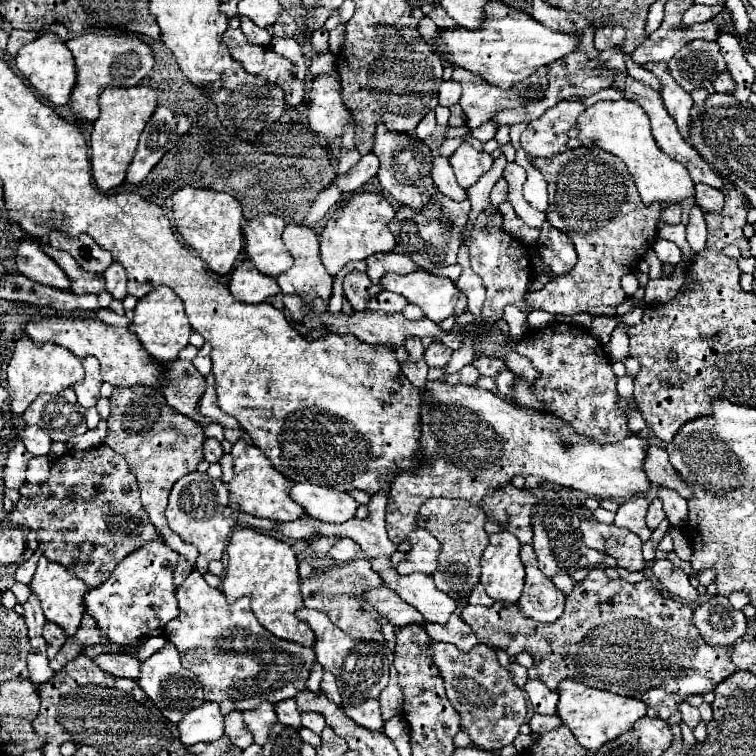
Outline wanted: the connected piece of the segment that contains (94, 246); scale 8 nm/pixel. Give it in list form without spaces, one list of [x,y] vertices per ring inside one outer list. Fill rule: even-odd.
[[[52,229],[48,235],[48,245],[70,253],[80,267],[98,275],[106,271],[108,265],[114,261],[110,251],[102,249],[96,241],[92,241],[90,235],[84,235],[84,233],[78,237],[66,237],[64,233],[58,233],[56,229]]]

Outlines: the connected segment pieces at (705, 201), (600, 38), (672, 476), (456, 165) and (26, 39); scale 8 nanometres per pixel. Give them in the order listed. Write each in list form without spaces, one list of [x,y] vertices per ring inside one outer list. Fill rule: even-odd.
[[[696,185],[696,205],[704,211],[720,213],[724,207],[724,193],[720,189],[712,189],[710,185]]]
[[[606,25],[606,27],[600,27],[594,35],[594,45],[598,51],[604,51],[608,47],[616,47],[624,41],[624,35],[626,31],[620,27],[620,25]]]
[[[650,445],[648,447],[648,453],[646,453],[646,459],[644,459],[644,471],[648,475],[648,479],[654,483],[654,485],[660,485],[660,487],[670,487],[674,491],[678,491],[684,499],[690,499],[692,493],[690,493],[690,487],[680,479],[680,475],[674,471],[674,467],[670,465],[668,461],[668,453],[660,447],[654,447]]]
[[[464,141],[456,153],[450,157],[450,165],[454,169],[454,175],[458,179],[458,183],[466,189],[472,187],[484,173],[488,173],[492,169],[494,157],[488,153],[478,153],[468,141]]]
[[[14,29],[10,33],[10,39],[8,39],[8,53],[16,55],[22,45],[26,45],[34,39],[36,39],[36,31],[18,31],[18,29]]]

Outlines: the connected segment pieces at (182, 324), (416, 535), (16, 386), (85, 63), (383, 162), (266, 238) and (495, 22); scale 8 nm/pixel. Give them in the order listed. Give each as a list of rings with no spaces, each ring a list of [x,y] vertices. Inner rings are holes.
[[[158,287],[138,301],[134,309],[132,329],[138,335],[144,349],[158,361],[174,361],[178,357],[178,351],[188,345],[188,337],[192,333],[182,299],[170,287]]]
[[[426,529],[412,531],[408,541],[412,549],[408,551],[406,561],[402,561],[396,567],[396,571],[400,575],[410,575],[410,573],[434,575],[434,569],[438,567],[438,553],[442,551],[442,545]]]
[[[22,335],[12,345],[8,345],[8,349],[14,351],[6,367],[6,387],[10,391],[13,413],[26,411],[26,407],[40,393],[60,393],[62,389],[72,387],[84,377],[84,367],[80,359],[74,357],[74,353],[70,353],[66,347],[60,347],[56,343],[44,343],[42,347],[36,347],[26,335]]]
[[[88,33],[88,35],[78,35],[74,39],[68,39],[66,45],[74,55],[76,71],[78,71],[78,83],[70,95],[70,105],[80,119],[88,119],[88,121],[98,119],[100,113],[98,97],[104,91],[104,87],[134,87],[154,67],[152,47],[134,35]]]
[[[378,125],[376,141],[374,141],[374,153],[380,159],[380,169],[378,169],[380,185],[388,193],[392,193],[392,197],[400,205],[410,207],[416,213],[420,213],[426,205],[430,205],[432,195],[436,195],[438,189],[434,187],[434,181],[430,177],[432,153],[430,153],[428,145],[416,143],[412,139],[412,135],[408,135],[408,133],[394,133],[394,131],[388,131],[384,125]]]
[[[260,215],[244,229],[246,253],[258,271],[266,273],[268,277],[278,277],[294,263],[294,257],[290,257],[280,237],[284,225],[286,223],[276,215]]]
[[[490,1],[486,7],[486,21],[480,29],[444,29],[440,33],[440,51],[450,53],[450,61],[462,69],[468,69],[492,85],[512,87],[528,75],[536,73],[540,67],[562,59],[566,53],[578,49],[582,33],[550,31],[540,21],[534,21],[528,13],[506,5],[504,1]]]

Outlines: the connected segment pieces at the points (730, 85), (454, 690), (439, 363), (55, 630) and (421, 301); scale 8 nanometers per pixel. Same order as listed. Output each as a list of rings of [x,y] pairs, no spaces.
[[[724,71],[724,73],[720,73],[718,81],[714,81],[714,89],[716,89],[718,93],[734,93],[736,83],[734,83],[732,75],[730,75],[728,71]]]
[[[430,641],[428,649],[434,665],[442,673],[446,695],[454,709],[458,709],[462,729],[470,735],[472,743],[486,751],[496,751],[510,745],[526,719],[526,693],[514,683],[512,673],[498,663],[494,649],[478,643],[474,649],[464,653],[450,643],[434,641]]]
[[[432,343],[424,353],[428,367],[438,367],[438,369],[444,369],[448,365],[450,357],[452,357],[452,349],[444,347],[442,343]]]
[[[48,621],[44,625],[44,639],[48,643],[48,659],[52,659],[60,651],[60,647],[64,645],[66,633],[62,633],[62,627],[60,625],[54,625],[52,621]]]
[[[422,269],[408,275],[386,273],[382,277],[382,287],[406,297],[408,303],[416,303],[434,323],[466,311],[466,295],[454,285],[454,281],[430,275]]]

